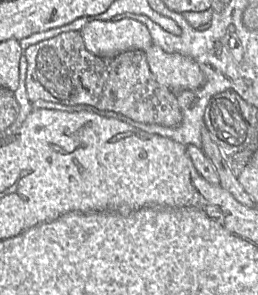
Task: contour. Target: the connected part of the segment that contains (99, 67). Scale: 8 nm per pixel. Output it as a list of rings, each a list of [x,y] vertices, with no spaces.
[[[69,31],[29,46],[23,55],[28,62],[26,90],[31,103],[44,100],[69,106],[91,105],[120,113],[136,122],[164,127],[176,127],[182,122],[176,95],[156,81],[142,50],[128,50],[112,58],[99,57],[87,50],[79,31]]]

